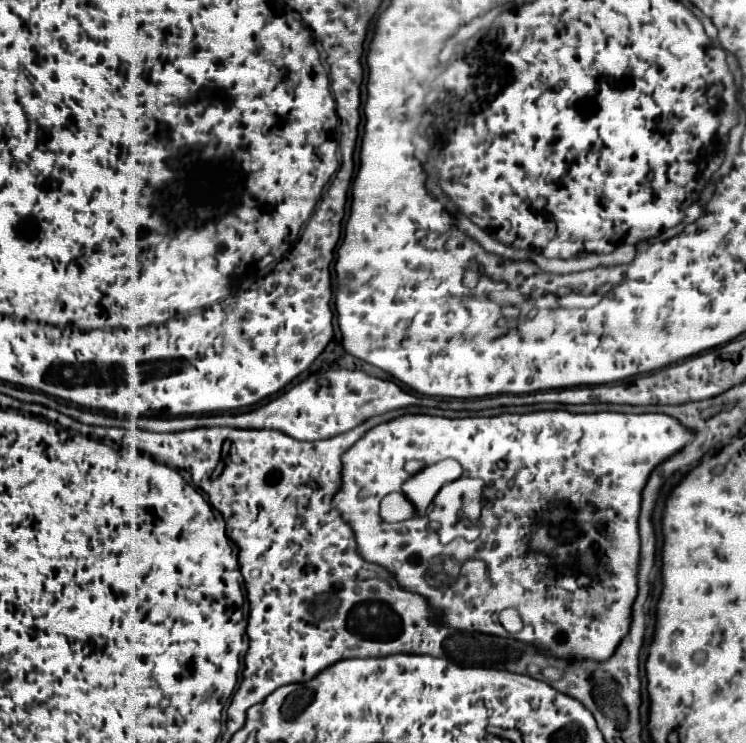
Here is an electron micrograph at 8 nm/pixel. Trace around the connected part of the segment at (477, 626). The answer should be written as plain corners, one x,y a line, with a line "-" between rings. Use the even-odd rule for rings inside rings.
558,409
467,419
403,415
391,423
381,423
379,427
371,429
345,453
343,483
335,495
335,507
355,529
359,553
367,561
391,569
399,585
405,589
425,595
431,605
443,611
441,621
445,625
465,631
491,633
497,637
531,641
555,657
589,657
595,661
605,661
611,657
621,637
627,635
631,623
631,605
637,597
639,493
643,491
651,469
655,469
659,461
665,461
683,449
687,441
691,441
691,433
687,433
679,421
673,421
673,417
667,417
663,413
625,415
603,411
591,415
575,415
-
411,459
423,459
427,463
457,459
467,477
479,477
491,487
493,507
482,509
481,535
475,541
457,537
451,543
441,545
437,533
431,533
427,529
425,517
403,523
385,523
381,519
379,503
387,493
401,491
401,485
407,479
403,465
-
495,491
501,491
503,495
495,499
-
566,518
573,518
572,524
575,526
565,529
563,539
560,536
557,544
557,539
549,538
548,532
561,533
562,530
555,524
-
587,548
595,552
599,561
597,572
592,577
589,577
581,562
573,561
-
507,608
517,609
525,623
525,627
515,635
509,635
497,619
499,613

